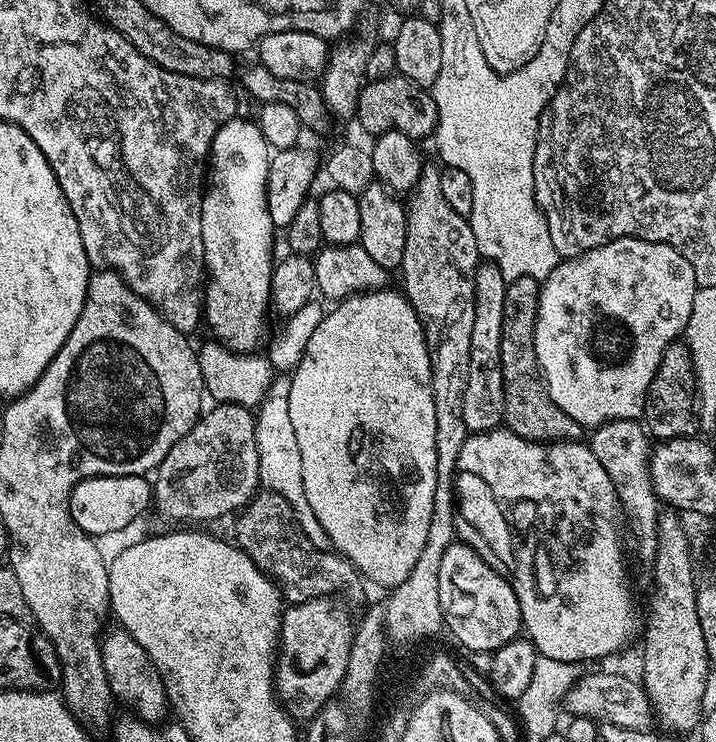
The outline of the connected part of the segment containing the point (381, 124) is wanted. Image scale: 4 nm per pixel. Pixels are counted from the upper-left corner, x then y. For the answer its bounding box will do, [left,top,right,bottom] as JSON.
[354,76,436,142]

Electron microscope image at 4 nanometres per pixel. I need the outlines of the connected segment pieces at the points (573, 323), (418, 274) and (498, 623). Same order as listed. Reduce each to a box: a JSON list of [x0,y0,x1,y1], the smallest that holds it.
[[534,236,697,430],[398,163,482,304],[438,542,521,654]]

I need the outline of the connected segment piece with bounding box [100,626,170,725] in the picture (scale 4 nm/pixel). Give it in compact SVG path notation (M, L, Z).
M119 626L113 629L113 632L112 629L105 631L100 642L102 666L106 666L106 678L112 695L119 703L121 700L122 703L132 707L131 715L135 719L159 725L170 712L162 678L154 662L150 662L150 654L146 654L146 650L142 650L142 646L138 646L138 642L130 638L128 631Z

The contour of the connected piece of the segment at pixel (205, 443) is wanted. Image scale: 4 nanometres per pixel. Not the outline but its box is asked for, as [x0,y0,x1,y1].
[154,403,259,526]

